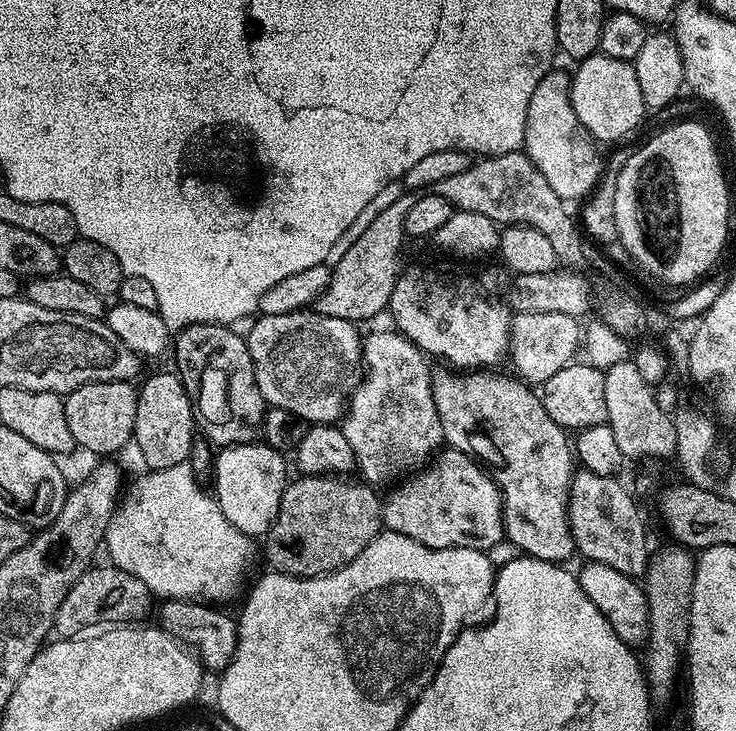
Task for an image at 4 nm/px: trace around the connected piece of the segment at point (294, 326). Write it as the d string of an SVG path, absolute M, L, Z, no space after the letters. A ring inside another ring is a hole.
M301 310L290 314L274 314L273 316L261 315L259 319L260 321L249 332L246 332L246 339L250 350L250 358L254 362L254 378L258 382L258 390L264 395L265 405L290 410L290 414L298 414L309 425L336 424L343 417L346 405L362 375L362 336L361 333L356 333L357 325L350 320L323 316L321 312L315 310Z

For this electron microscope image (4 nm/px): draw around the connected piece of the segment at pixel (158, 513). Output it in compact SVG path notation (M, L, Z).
M191 461L151 469L137 475L135 480L132 490L129 494L127 491L107 526L104 548L106 552L108 550L109 563L138 578L153 597L160 600L199 600L223 604L232 599L246 576L255 543L222 514L216 498L200 488L199 477Z

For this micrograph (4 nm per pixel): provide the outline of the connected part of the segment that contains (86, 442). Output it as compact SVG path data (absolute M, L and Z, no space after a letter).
M103 380L93 384L84 384L75 388L63 397L66 410L66 423L70 426L70 434L74 434L77 445L92 450L100 458L112 458L134 439L134 418L138 414L138 392L129 381Z

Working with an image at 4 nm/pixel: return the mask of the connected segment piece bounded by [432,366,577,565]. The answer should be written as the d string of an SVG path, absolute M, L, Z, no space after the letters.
M444 366L432 372L434 406L438 406L447 447L465 452L490 473L504 502L506 539L518 546L523 555L563 565L568 562L564 560L577 555L568 521L568 495L574 475L574 448L569 433L546 414L543 399L537 393L535 396L532 393L535 391L525 381L498 373L496 370L464 370L457 374Z

